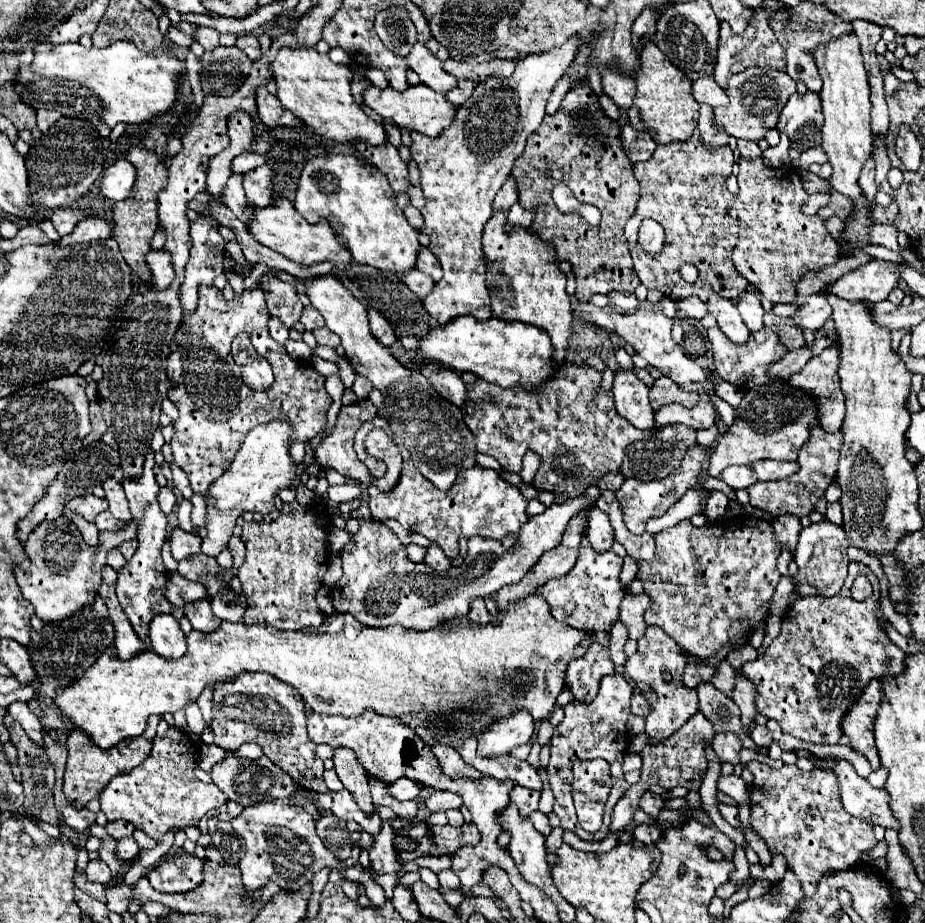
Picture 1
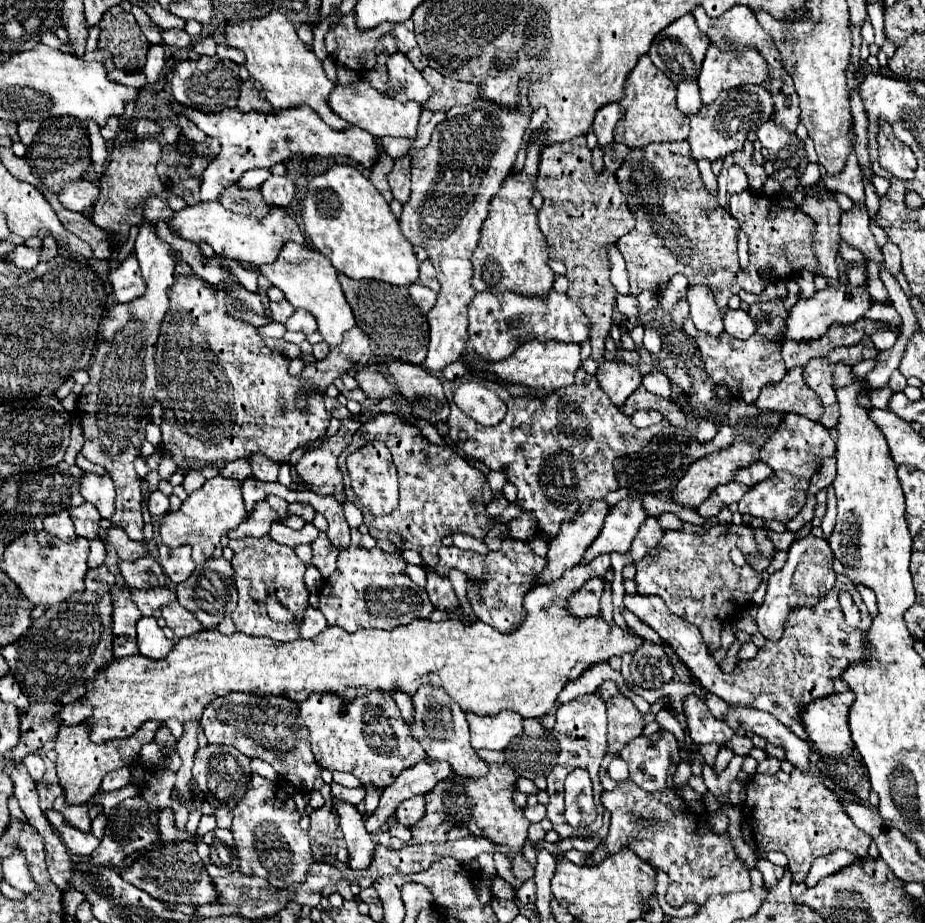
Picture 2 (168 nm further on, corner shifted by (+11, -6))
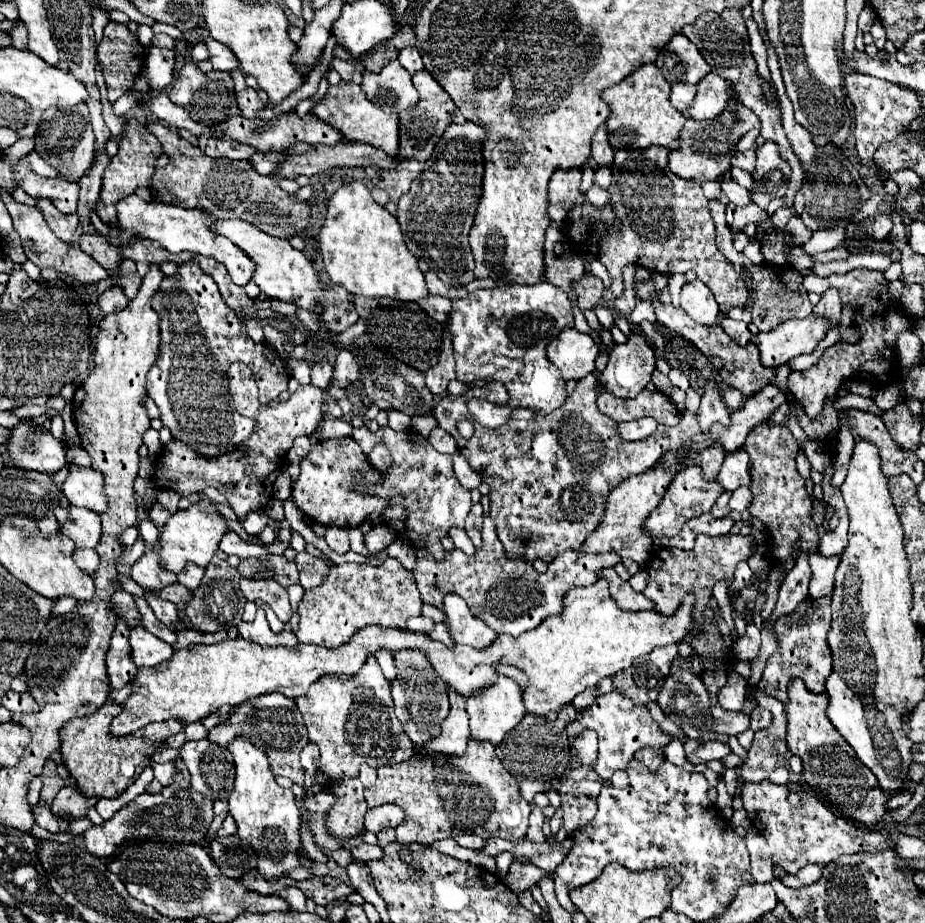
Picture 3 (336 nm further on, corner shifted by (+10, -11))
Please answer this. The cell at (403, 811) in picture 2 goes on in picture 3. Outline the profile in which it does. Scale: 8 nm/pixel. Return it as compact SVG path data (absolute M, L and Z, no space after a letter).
M383 804L383 806L367 810L367 814L365 814L365 830L377 834L377 832L381 832L385 828L399 826L399 820L403 820L403 812L397 806Z

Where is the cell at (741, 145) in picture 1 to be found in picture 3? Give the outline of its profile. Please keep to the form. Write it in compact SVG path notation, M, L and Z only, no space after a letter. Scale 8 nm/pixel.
M733 180L729 182L721 182L721 192L729 198L729 202L733 202L735 206L747 206L749 204L749 190L745 190L743 186L735 184Z

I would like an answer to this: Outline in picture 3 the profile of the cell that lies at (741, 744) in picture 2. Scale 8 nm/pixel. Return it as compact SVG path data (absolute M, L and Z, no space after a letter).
M717 740L715 742L705 742L693 754L687 756L687 762L691 762L691 764L705 764L709 760L721 760L729 752L731 752L731 748L727 744L721 744Z

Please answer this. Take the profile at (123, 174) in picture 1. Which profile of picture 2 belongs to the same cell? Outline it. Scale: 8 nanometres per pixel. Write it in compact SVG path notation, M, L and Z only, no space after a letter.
M76 181L74 185L68 185L62 193L60 203L70 211L88 211L100 197L102 183L100 181Z

